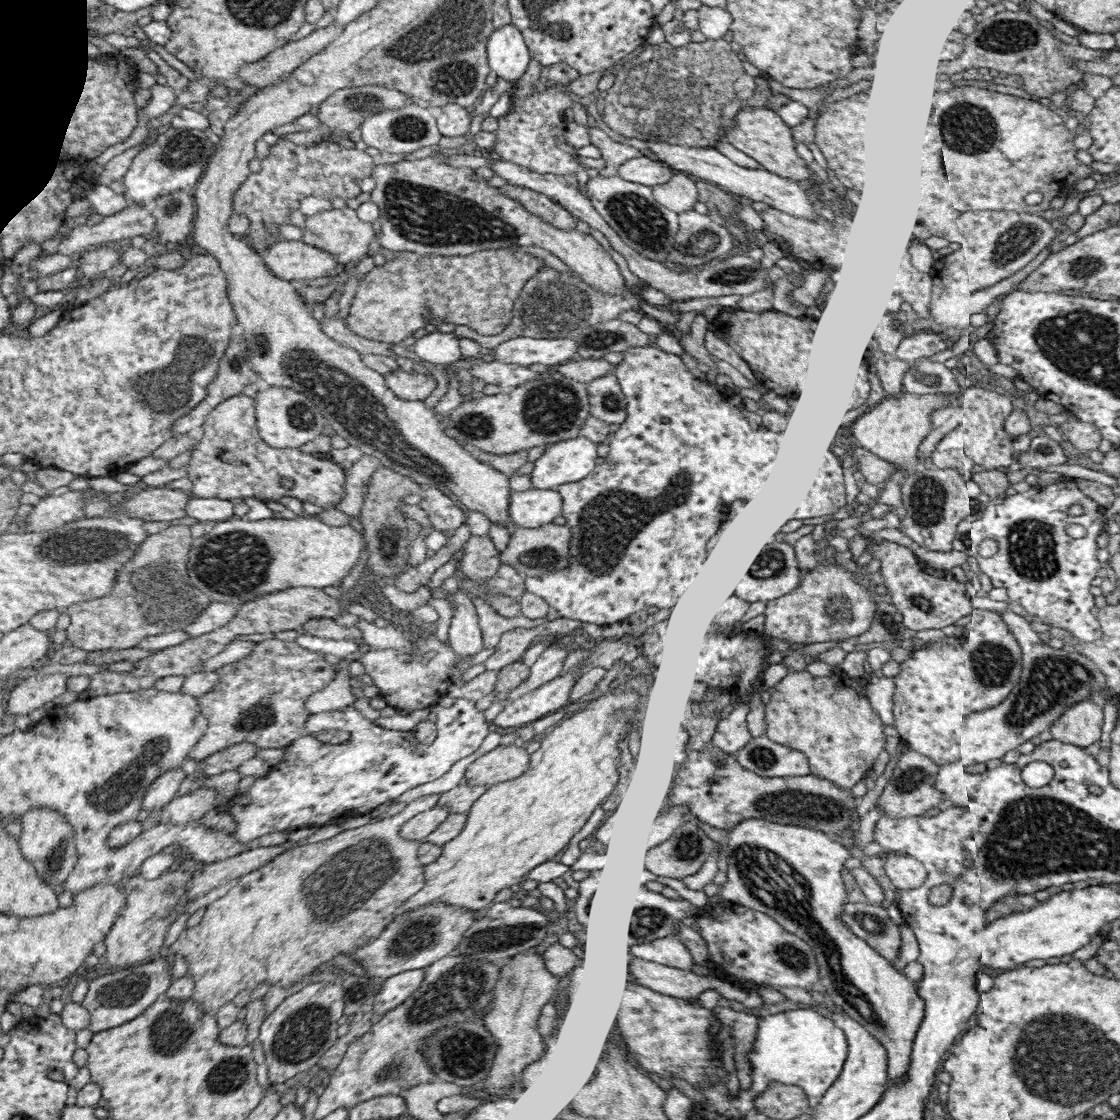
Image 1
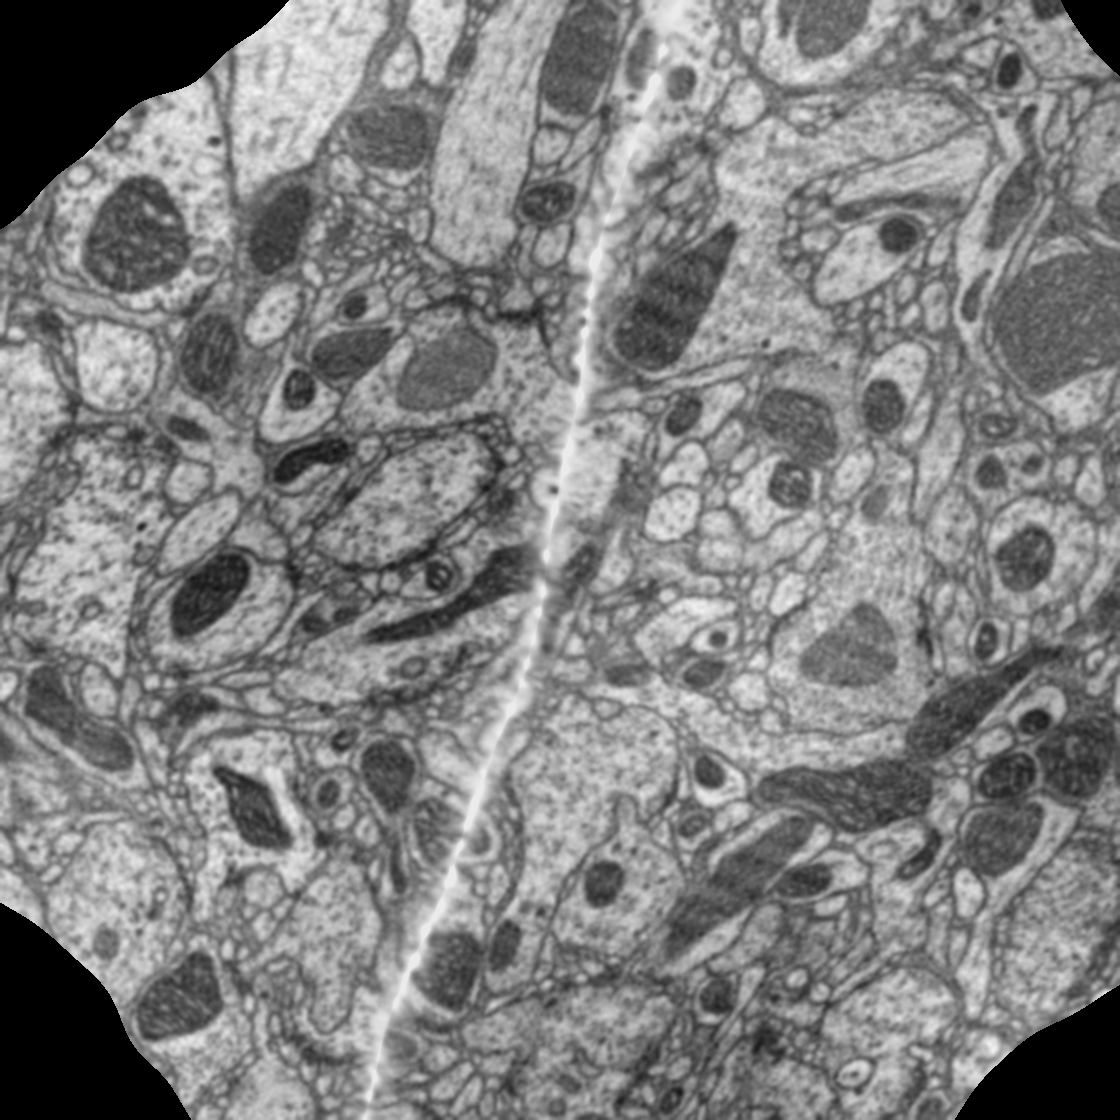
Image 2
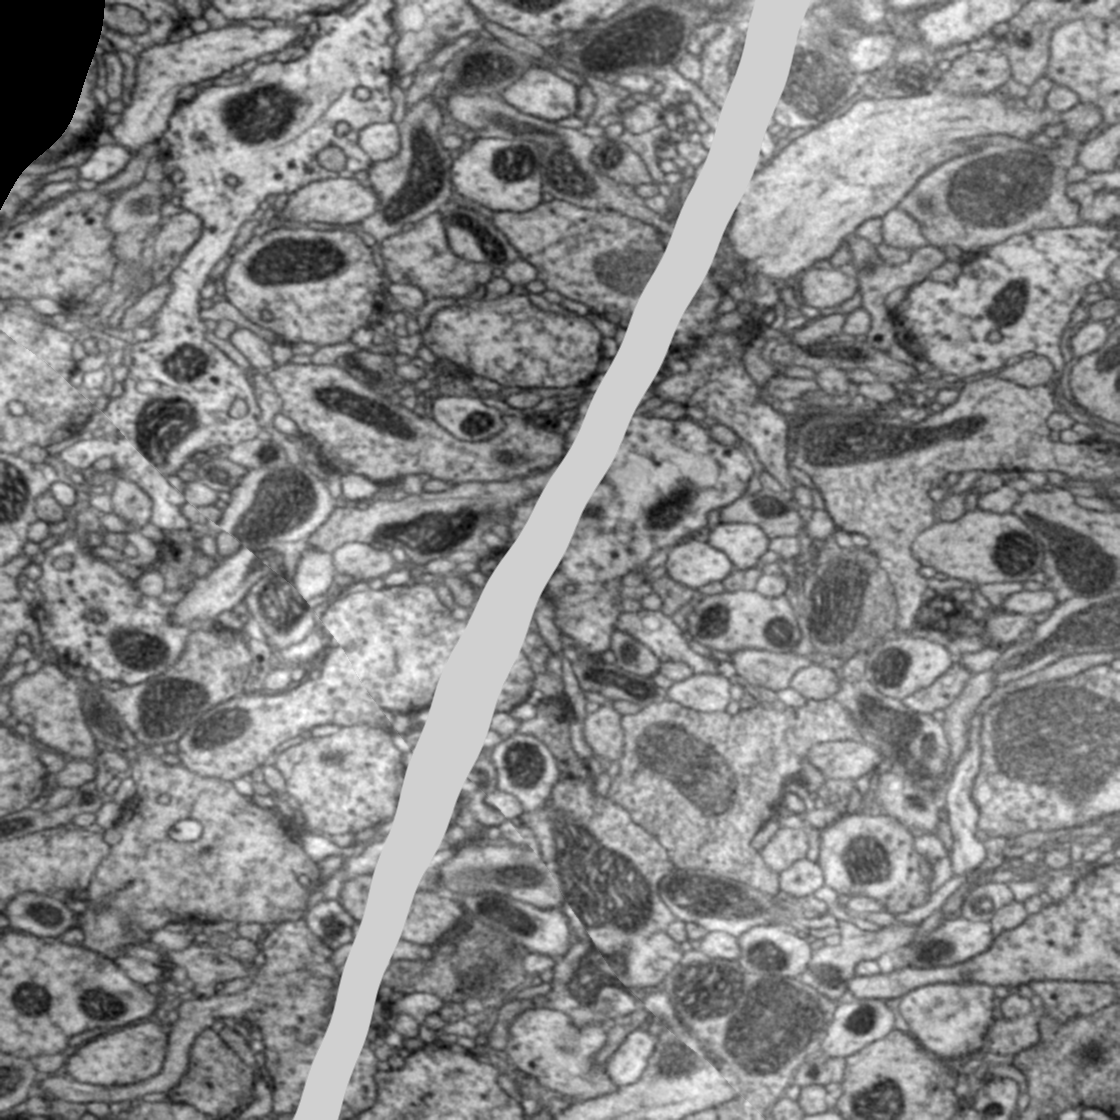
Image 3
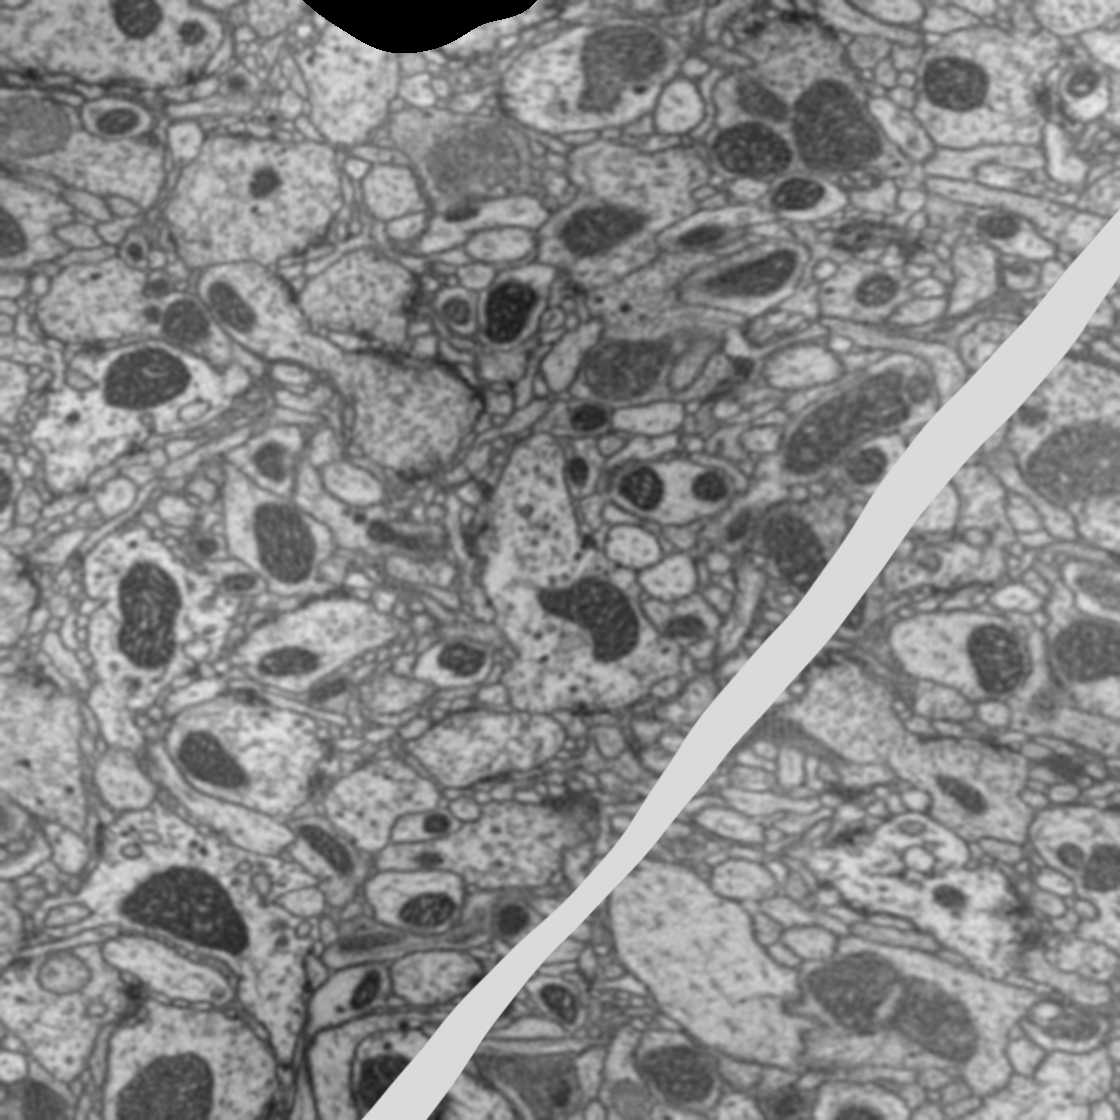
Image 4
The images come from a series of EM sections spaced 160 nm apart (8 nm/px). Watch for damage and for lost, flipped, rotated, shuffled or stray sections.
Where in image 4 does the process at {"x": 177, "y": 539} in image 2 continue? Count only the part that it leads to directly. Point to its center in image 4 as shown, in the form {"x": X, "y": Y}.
{"x": 262, "y": 835}

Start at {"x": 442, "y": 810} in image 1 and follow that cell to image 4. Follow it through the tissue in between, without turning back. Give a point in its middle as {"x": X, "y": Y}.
{"x": 809, "y": 942}

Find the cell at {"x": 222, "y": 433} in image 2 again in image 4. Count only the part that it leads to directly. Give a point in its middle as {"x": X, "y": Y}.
{"x": 331, "y": 858}

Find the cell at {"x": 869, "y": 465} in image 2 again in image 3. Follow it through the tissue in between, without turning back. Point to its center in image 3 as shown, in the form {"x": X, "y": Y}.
{"x": 815, "y": 682}

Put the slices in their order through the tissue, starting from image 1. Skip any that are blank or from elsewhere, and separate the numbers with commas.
1, 4, 3, 2

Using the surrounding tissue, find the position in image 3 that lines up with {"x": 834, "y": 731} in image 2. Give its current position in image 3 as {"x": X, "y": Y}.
{"x": 638, "y": 811}

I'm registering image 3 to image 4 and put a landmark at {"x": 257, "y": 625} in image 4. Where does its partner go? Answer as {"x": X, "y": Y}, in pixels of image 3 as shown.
{"x": 280, "y": 416}

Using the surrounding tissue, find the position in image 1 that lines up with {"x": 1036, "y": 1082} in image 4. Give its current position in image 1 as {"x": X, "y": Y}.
{"x": 160, "y": 1043}

